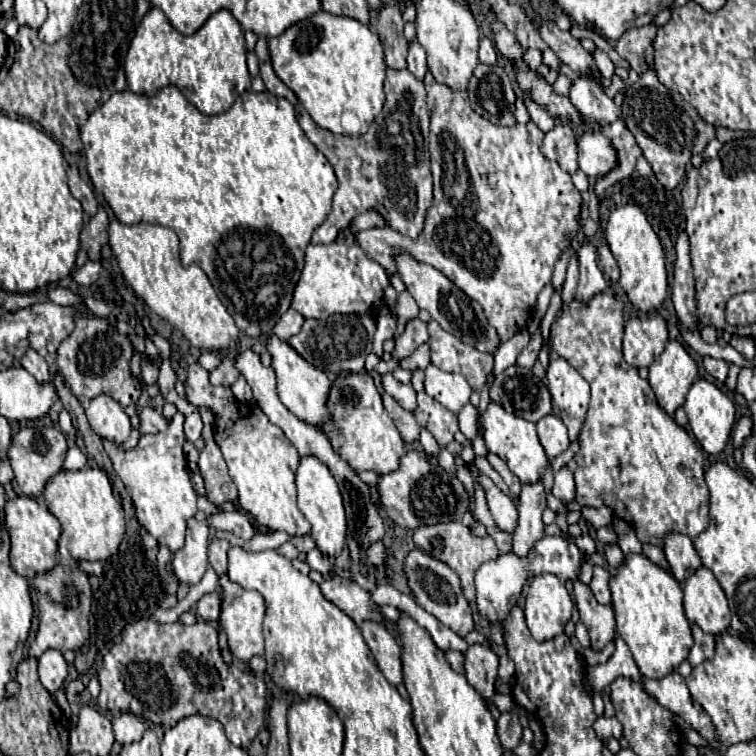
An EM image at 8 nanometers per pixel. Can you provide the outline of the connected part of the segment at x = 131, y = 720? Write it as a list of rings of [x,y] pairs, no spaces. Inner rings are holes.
[[[122,713],[118,719],[112,721],[112,727],[114,727],[114,737],[120,745],[140,741],[142,733],[146,729],[146,725],[138,717],[134,717],[132,713]]]

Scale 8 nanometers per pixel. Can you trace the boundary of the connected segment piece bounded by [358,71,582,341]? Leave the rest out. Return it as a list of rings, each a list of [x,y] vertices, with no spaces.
[[[430,71],[424,77],[424,85],[426,85],[426,93],[428,93],[428,111],[430,111],[430,161],[432,161],[432,175],[434,175],[434,201],[426,213],[426,221],[424,221],[424,229],[418,235],[418,239],[408,239],[406,235],[390,229],[388,225],[382,229],[368,229],[368,231],[360,231],[358,233],[358,243],[362,249],[366,249],[368,257],[374,259],[376,263],[380,263],[390,275],[396,275],[398,269],[394,269],[394,249],[406,249],[406,253],[410,253],[410,257],[414,257],[416,261],[422,261],[426,265],[432,265],[434,269],[442,271],[446,277],[450,277],[454,281],[454,285],[458,285],[460,289],[464,289],[464,293],[472,299],[476,299],[488,321],[496,327],[498,335],[502,341],[508,341],[516,331],[520,331],[528,317],[532,315],[532,309],[536,305],[538,293],[550,283],[552,279],[552,271],[556,261],[562,257],[562,251],[566,249],[568,241],[572,241],[578,231],[580,231],[580,213],[582,213],[582,197],[580,191],[574,187],[570,175],[556,163],[550,161],[542,155],[542,137],[544,133],[536,127],[536,123],[528,121],[526,125],[514,125],[514,127],[500,127],[500,125],[492,125],[490,121],[482,119],[468,103],[468,93],[466,91],[454,91],[446,85],[440,85],[434,81],[434,77],[430,75]]]

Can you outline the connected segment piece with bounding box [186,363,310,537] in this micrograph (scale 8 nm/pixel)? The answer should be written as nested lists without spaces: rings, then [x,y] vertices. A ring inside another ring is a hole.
[[[198,363],[188,367],[186,379],[188,401],[194,405],[206,405],[216,415],[216,445],[220,447],[228,473],[238,487],[238,505],[250,513],[258,525],[268,527],[270,531],[284,531],[290,537],[310,535],[310,523],[296,507],[296,485],[294,469],[298,467],[300,455],[286,441],[282,429],[268,421],[268,417],[252,403],[238,403],[230,389],[214,387],[208,381],[208,371]]]

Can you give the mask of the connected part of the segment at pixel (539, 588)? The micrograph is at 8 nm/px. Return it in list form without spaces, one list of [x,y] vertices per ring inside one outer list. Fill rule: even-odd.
[[[552,573],[538,575],[526,589],[524,615],[526,625],[536,641],[546,641],[564,631],[574,603],[564,583]]]

